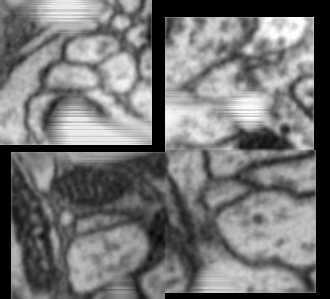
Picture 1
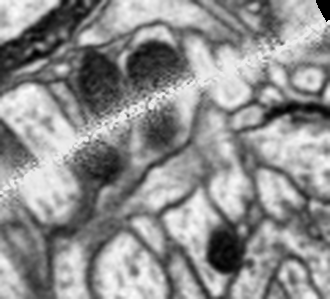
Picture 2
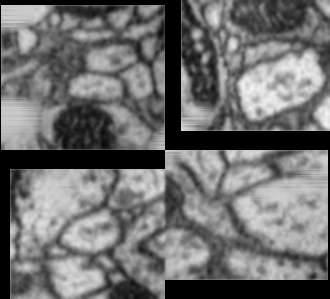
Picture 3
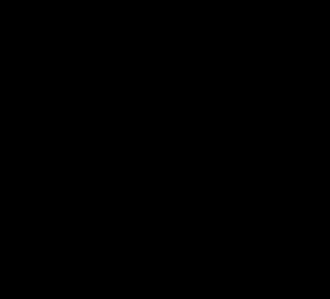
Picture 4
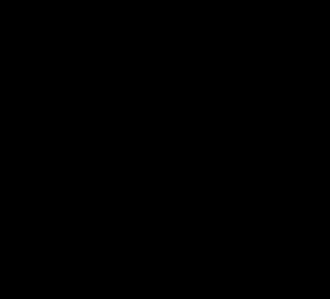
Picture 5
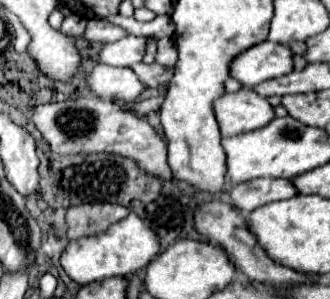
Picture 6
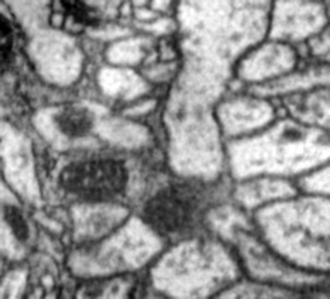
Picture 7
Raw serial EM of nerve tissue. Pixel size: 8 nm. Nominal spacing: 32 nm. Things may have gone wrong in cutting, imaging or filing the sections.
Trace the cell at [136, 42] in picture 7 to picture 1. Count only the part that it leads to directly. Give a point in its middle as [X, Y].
[91, 48]

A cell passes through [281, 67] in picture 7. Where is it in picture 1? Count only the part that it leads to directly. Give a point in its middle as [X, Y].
[223, 84]

